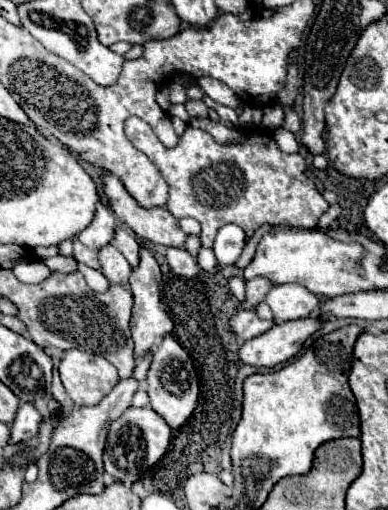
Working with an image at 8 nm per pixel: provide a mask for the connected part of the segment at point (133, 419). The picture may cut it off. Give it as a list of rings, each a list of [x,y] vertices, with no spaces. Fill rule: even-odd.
[[[129,407],[109,427],[105,455],[103,455],[105,471],[111,473],[117,481],[131,485],[139,481],[145,475],[145,471],[163,457],[163,453],[169,447],[169,441],[171,441],[169,425],[165,425],[165,421],[161,421],[161,417],[157,417],[157,413],[153,413],[151,407],[141,407],[141,409]]]

